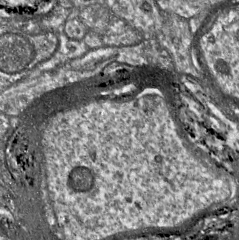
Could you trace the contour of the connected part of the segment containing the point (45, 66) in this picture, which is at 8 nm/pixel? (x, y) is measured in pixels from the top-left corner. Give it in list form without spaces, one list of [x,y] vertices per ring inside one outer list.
[[[58,31],[58,47],[54,54],[37,64],[29,73],[28,77],[37,77],[45,71],[52,70],[65,62],[83,56],[89,48],[82,40],[70,39],[64,31]]]

